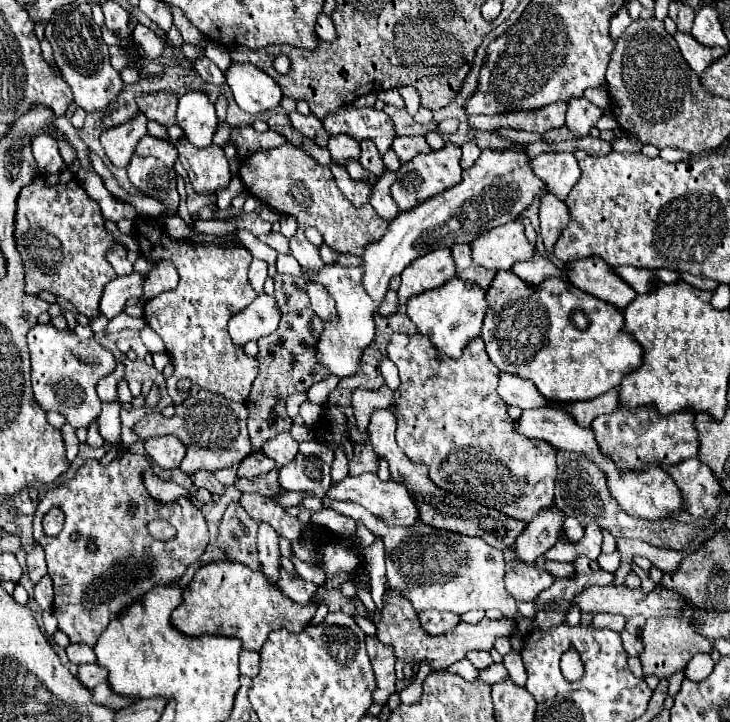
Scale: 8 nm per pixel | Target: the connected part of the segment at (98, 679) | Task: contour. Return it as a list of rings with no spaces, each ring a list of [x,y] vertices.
[[[92,662],[92,664],[82,664],[82,666],[78,668],[78,680],[80,680],[88,690],[92,690],[94,686],[106,682],[106,676],[108,676],[108,674],[106,674],[106,668],[98,666],[96,662]]]

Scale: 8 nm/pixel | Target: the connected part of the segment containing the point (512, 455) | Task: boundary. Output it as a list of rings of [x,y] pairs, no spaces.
[[[394,334],[388,344],[388,358],[398,364],[402,380],[398,388],[402,396],[396,400],[398,446],[412,462],[424,462],[428,466],[430,478],[438,488],[522,522],[530,522],[538,512],[554,506],[556,450],[544,440],[532,440],[514,430],[514,420],[508,416],[506,404],[496,392],[500,372],[488,360],[480,336],[464,348],[462,358],[454,360],[436,350],[422,334]]]

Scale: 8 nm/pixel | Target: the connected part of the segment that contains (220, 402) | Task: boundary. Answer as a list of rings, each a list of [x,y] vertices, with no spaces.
[[[202,390],[194,396],[188,396],[182,404],[178,404],[172,418],[166,418],[160,412],[144,414],[134,424],[132,430],[142,440],[152,436],[164,436],[164,434],[172,434],[178,440],[182,440],[182,444],[186,446],[186,456],[180,464],[180,470],[190,476],[198,470],[214,472],[232,464],[240,464],[252,452],[248,430],[246,430],[246,414],[248,412],[242,402],[232,402],[226,400],[224,396]]]

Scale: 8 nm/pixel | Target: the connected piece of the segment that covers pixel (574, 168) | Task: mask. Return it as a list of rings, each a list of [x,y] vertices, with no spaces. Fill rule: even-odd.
[[[546,152],[530,158],[532,172],[546,184],[546,192],[564,200],[580,176],[578,160],[572,152]]]

